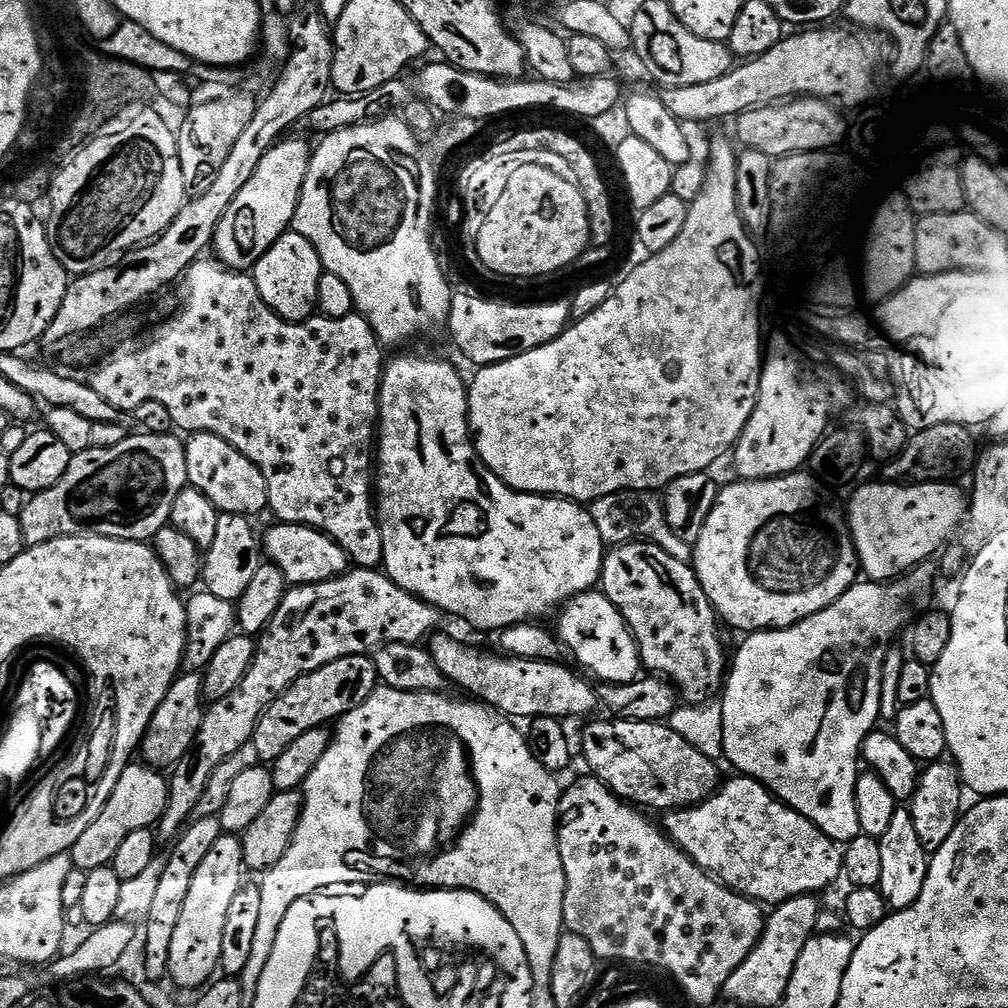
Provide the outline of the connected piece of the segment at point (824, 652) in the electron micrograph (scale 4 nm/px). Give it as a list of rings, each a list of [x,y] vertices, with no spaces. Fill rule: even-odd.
[[[925,562],[918,567],[913,568],[903,578],[895,582],[857,582],[853,584],[838,602],[826,606],[826,610],[818,610],[810,618],[798,622],[789,628],[774,628],[762,632],[753,632],[745,635],[740,644],[740,649],[736,652],[736,657],[731,657],[730,671],[726,676],[726,683],[722,689],[722,719],[724,721],[724,754],[723,759],[729,760],[736,767],[735,771],[742,776],[752,776],[763,784],[776,799],[793,808],[798,814],[802,814],[822,834],[826,834],[831,840],[843,846],[851,842],[854,838],[861,836],[861,830],[858,826],[858,806],[854,802],[854,790],[856,789],[856,779],[860,777],[862,771],[862,749],[864,739],[877,727],[876,720],[881,719],[880,714],[880,691],[882,690],[882,670],[884,669],[884,654],[886,649],[893,643],[892,640],[909,623],[908,611],[912,604],[919,602],[923,596],[928,596],[932,592],[932,587],[936,584],[935,563]]]

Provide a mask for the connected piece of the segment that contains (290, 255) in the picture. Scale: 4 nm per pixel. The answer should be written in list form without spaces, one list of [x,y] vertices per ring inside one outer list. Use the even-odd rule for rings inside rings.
[[[289,230],[270,246],[270,250],[266,250],[266,254],[262,254],[250,275],[258,286],[262,302],[266,302],[272,312],[277,312],[284,320],[299,322],[309,319],[317,311],[318,282],[325,271],[316,247],[302,238],[302,234]]]

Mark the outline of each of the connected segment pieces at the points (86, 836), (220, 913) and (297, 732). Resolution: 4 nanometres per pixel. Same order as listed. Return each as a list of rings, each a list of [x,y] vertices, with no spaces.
[[[133,762],[126,770],[122,770],[122,778],[118,778],[118,786],[114,786],[114,794],[92,816],[90,826],[86,826],[82,838],[74,842],[72,851],[73,869],[87,874],[107,868],[112,863],[114,854],[118,854],[118,846],[126,839],[126,834],[134,834],[134,830],[152,828],[159,821],[160,815],[168,805],[168,780],[157,769],[143,763]]]
[[[222,834],[194,873],[194,882],[186,893],[182,915],[178,917],[178,926],[174,930],[174,939],[170,941],[168,976],[178,987],[203,989],[217,975],[222,958],[222,930],[226,927],[226,913],[234,902],[234,894],[238,894],[245,880],[240,836]]]
[[[371,655],[347,656],[306,673],[264,711],[252,735],[251,751],[256,751],[256,756],[260,759],[257,761],[260,762],[278,759],[282,750],[286,750],[290,742],[298,742],[306,730],[322,728],[339,721],[340,717],[353,708],[362,706],[362,702],[366,702],[366,698],[370,698],[377,687],[376,662]]]

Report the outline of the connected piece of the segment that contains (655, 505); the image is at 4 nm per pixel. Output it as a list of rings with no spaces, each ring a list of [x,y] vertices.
[[[619,492],[606,494],[606,498],[592,501],[590,511],[594,518],[594,526],[598,526],[598,534],[602,534],[605,545],[631,544],[633,540],[643,540],[657,544],[666,554],[688,562],[692,559],[693,549],[684,536],[676,536],[670,526],[666,526],[664,506],[659,495],[650,492]]]

